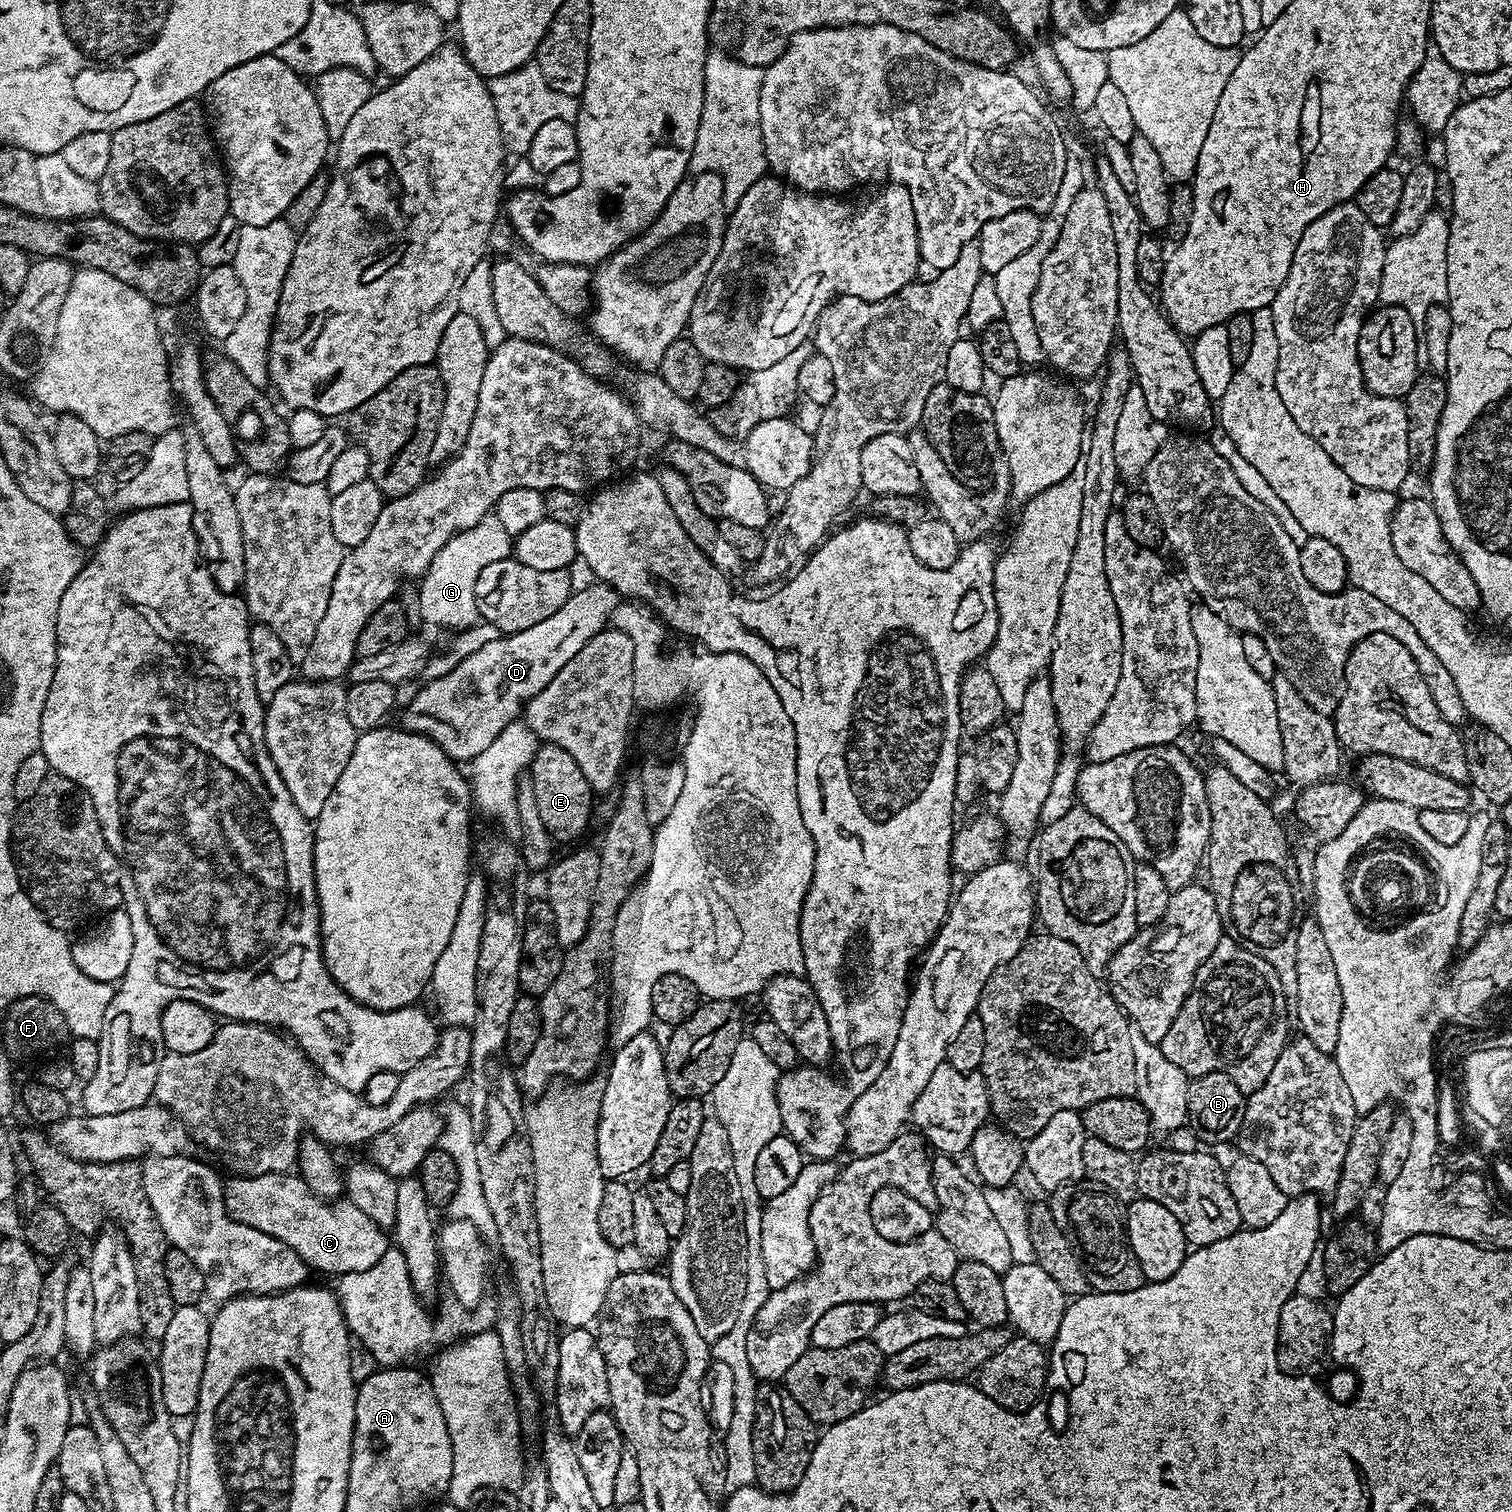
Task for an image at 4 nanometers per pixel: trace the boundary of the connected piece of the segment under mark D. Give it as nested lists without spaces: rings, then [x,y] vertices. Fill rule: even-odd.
[[[592,582],[589,588],[577,587],[566,598],[566,602],[562,602],[562,606],[558,606],[558,610],[550,614],[550,618],[538,622],[538,626],[502,634],[494,642],[486,642],[482,650],[474,650],[470,658],[462,658],[462,662],[458,662],[458,666],[454,666],[454,670],[450,670],[442,678],[427,681],[423,685],[425,688],[421,692],[419,689],[403,709],[403,727],[409,732],[417,732],[419,736],[430,738],[450,759],[470,762],[523,713],[524,705],[550,684],[554,674],[558,674],[558,670],[562,670],[562,666],[566,666],[566,662],[570,662],[570,658],[574,658],[574,654],[578,654],[578,650],[582,650],[582,646],[590,642],[590,638],[609,627],[612,613],[621,602],[620,593],[609,584]]]

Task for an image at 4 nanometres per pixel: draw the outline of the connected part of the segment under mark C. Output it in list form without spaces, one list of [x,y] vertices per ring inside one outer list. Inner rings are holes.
[[[264,1172],[260,1176],[240,1174],[235,1178],[237,1180],[229,1179],[224,1185],[224,1205],[229,1214],[246,1226],[254,1226],[254,1230],[262,1230],[262,1234],[270,1234],[270,1238],[278,1238],[278,1242],[286,1242],[311,1269],[321,1268],[324,1272],[333,1272],[336,1278],[345,1272],[370,1270],[370,1266],[374,1266],[390,1247],[389,1233],[362,1214],[351,1201],[347,1198],[337,1198],[331,1202],[320,1199],[299,1174]]]

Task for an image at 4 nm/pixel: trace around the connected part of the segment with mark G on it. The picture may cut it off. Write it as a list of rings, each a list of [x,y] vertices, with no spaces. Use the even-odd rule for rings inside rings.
[[[489,514],[461,532],[455,532],[438,550],[434,562],[430,562],[426,575],[419,581],[418,599],[420,619],[424,624],[442,624],[453,630],[473,628],[480,620],[480,611],[476,605],[476,583],[478,574],[490,566],[490,562],[509,559],[514,548],[513,537],[502,530],[502,522]]]

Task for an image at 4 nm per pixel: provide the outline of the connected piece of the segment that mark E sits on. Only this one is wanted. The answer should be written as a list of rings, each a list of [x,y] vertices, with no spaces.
[[[541,743],[530,765],[530,777],[533,780],[535,801],[538,802],[539,817],[553,841],[578,839],[588,828],[594,799],[590,782],[586,782],[586,774],[582,774],[578,762],[574,762],[574,758],[570,758],[562,746]]]

